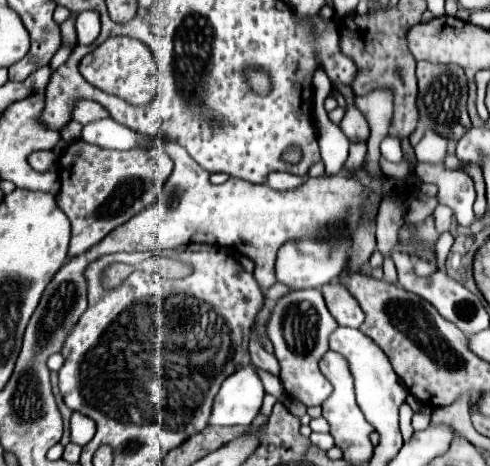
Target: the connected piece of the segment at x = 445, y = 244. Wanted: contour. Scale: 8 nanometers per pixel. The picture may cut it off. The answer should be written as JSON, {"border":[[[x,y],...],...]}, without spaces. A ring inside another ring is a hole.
{"border":[[[444,231],[438,237],[438,241],[436,241],[436,265],[438,265],[438,269],[444,269],[444,261],[446,261],[450,247],[452,247],[452,241],[454,241],[454,237],[450,231]]]}

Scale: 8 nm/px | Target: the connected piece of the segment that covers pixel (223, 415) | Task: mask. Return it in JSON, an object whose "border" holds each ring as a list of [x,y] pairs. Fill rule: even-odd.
{"border":[[[242,367],[232,373],[220,387],[208,425],[234,427],[250,425],[262,407],[264,387],[254,367]]]}

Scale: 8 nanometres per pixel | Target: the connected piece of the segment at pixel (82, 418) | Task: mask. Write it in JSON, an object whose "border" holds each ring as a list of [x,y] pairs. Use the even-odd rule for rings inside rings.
{"border":[[[72,413],[72,419],[70,419],[70,439],[78,445],[86,443],[92,435],[94,435],[96,427],[92,423],[92,419],[88,419],[86,415],[82,413]]]}

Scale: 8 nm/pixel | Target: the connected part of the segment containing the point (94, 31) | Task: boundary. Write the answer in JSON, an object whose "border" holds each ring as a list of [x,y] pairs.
{"border":[[[84,11],[76,17],[74,21],[76,25],[76,37],[78,37],[78,45],[90,45],[100,31],[100,17],[94,11]]]}

